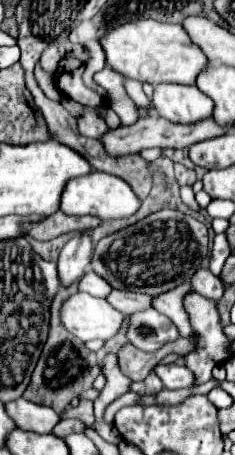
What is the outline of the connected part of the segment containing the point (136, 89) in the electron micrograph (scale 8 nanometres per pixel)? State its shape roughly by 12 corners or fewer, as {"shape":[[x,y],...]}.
{"shape":[[125,78],[124,87],[137,107],[152,108],[140,82]]}

